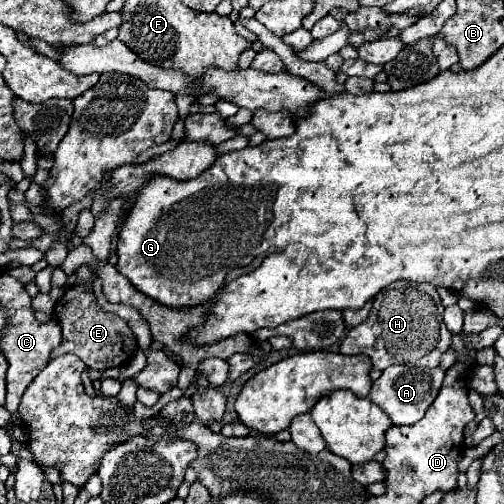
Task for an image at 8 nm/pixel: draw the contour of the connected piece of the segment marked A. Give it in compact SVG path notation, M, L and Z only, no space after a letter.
M392 365L386 371L382 371L382 375L372 383L372 391L368 397L376 405L380 405L382 411L388 413L394 425L412 425L420 421L420 417L426 413L426 409L436 399L442 387L442 381L444 381L444 373L446 371L442 367L418 369L412 365Z

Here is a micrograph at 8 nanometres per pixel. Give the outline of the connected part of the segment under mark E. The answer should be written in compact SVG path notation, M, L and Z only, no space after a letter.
M88 283L66 287L54 307L54 315L62 327L62 341L54 349L54 353L50 353L50 359L66 355L66 353L74 353L86 363L88 369L104 371L110 367L124 365L126 361L132 359L134 351L138 349L136 337L132 335L128 323L114 313L106 313L98 305Z

